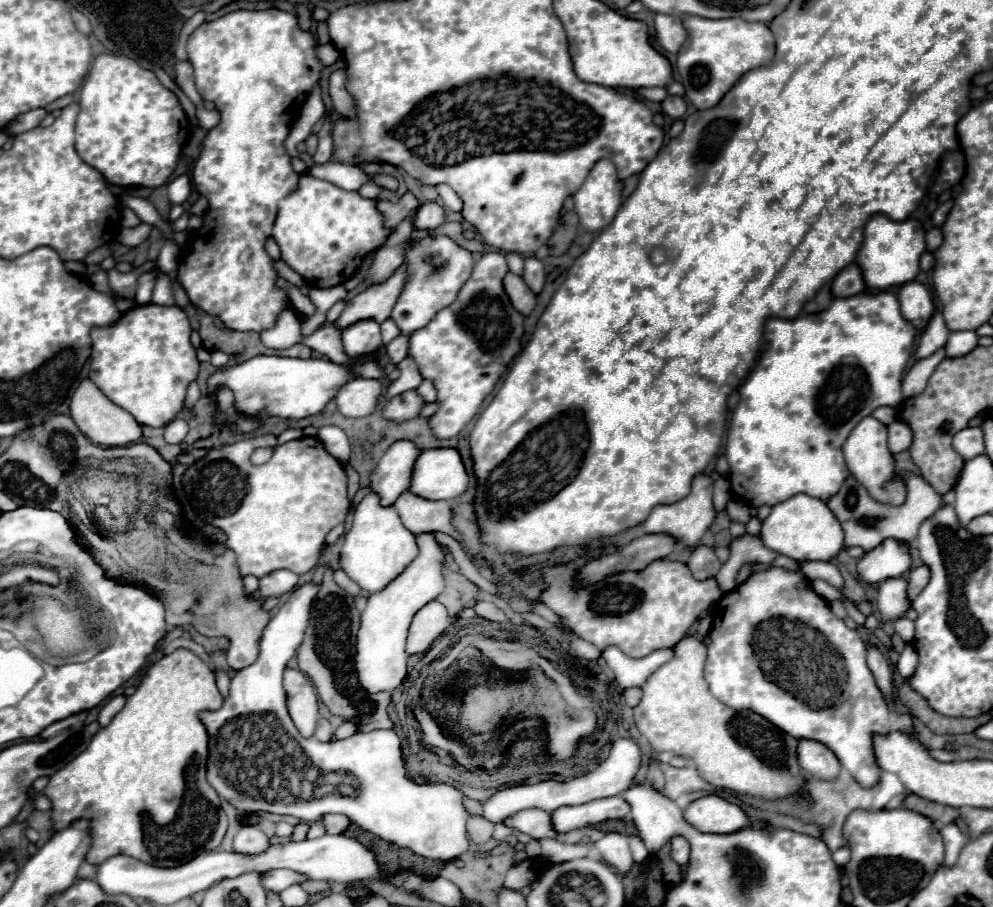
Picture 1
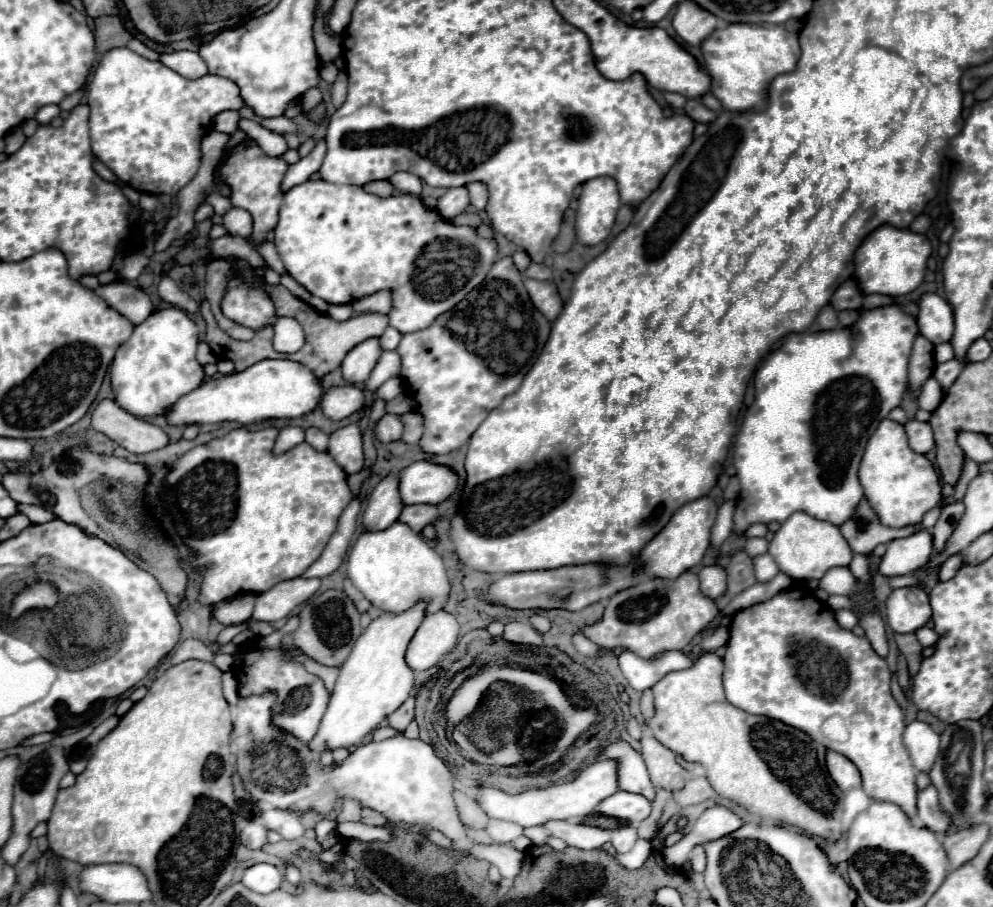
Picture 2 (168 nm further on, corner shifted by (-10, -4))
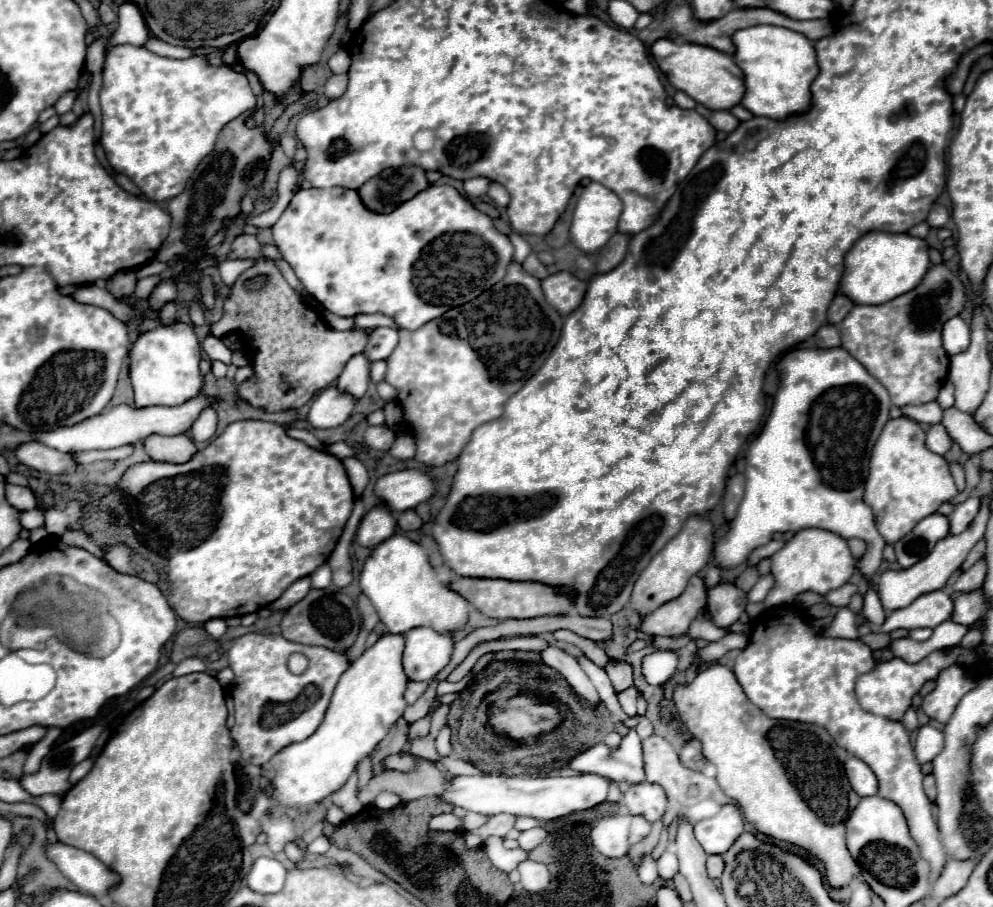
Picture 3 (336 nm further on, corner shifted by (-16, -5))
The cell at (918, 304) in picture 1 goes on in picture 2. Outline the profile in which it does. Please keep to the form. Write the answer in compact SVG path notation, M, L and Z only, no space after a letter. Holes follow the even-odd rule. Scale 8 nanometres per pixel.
M924 294L920 300L918 312L918 328L920 334L926 336L932 344L950 342L954 334L954 314L952 306L942 300L938 294Z

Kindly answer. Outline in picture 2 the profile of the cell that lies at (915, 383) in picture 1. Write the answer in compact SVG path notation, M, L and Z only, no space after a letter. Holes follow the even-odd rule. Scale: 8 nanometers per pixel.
M932 376L932 378L928 378L926 384L922 386L922 394L920 394L920 398L918 398L918 406L920 406L922 410L934 412L934 410L938 408L940 400L942 400L942 388L940 388L940 384L936 382L936 378Z

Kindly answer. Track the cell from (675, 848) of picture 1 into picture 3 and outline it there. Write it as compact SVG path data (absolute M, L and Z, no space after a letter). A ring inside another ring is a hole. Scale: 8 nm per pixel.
M708 855L708 861L706 861L706 869L708 869L708 875L712 879L720 877L722 875L722 869L724 869L724 861L720 855Z

